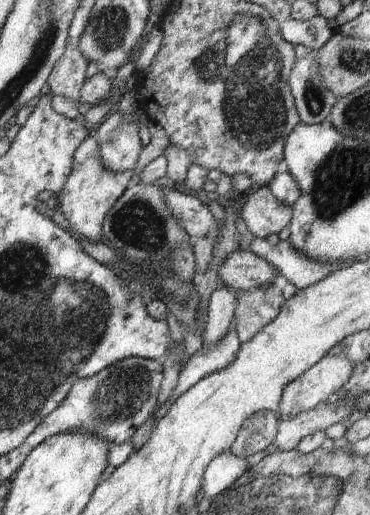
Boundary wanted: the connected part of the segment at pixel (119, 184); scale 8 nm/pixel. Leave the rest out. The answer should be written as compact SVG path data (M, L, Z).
M88 136L78 146L73 157L73 166L67 182L56 193L58 208L64 213L70 226L80 235L81 239L86 238L88 242L95 243L103 241L103 221L110 208L118 201L128 189L128 183L133 176L132 171L124 173L112 173L101 164L101 157L98 151L96 140Z

